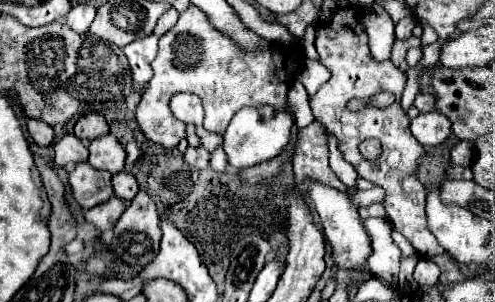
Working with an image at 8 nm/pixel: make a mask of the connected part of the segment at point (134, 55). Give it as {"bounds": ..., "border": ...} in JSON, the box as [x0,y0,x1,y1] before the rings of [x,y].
{"bounds":[123,34,157,92],"border":[[[149,34],[147,38],[135,40],[123,48],[125,56],[129,58],[131,74],[133,74],[133,88],[135,92],[141,92],[147,80],[151,78],[151,62],[157,54],[157,36]]]}

